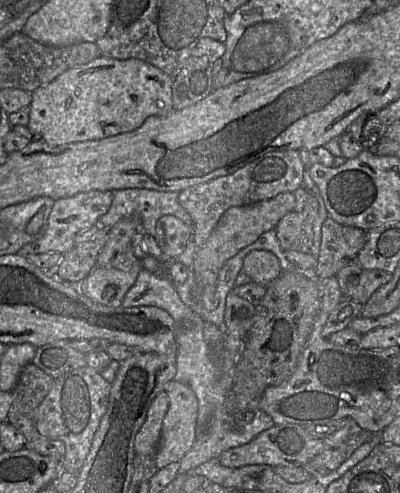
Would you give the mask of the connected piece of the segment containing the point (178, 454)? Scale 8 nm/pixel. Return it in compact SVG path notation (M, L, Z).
M173 379L166 384L164 392L168 395L169 408L155 457L158 470L179 462L192 449L197 435L198 399L194 391Z

